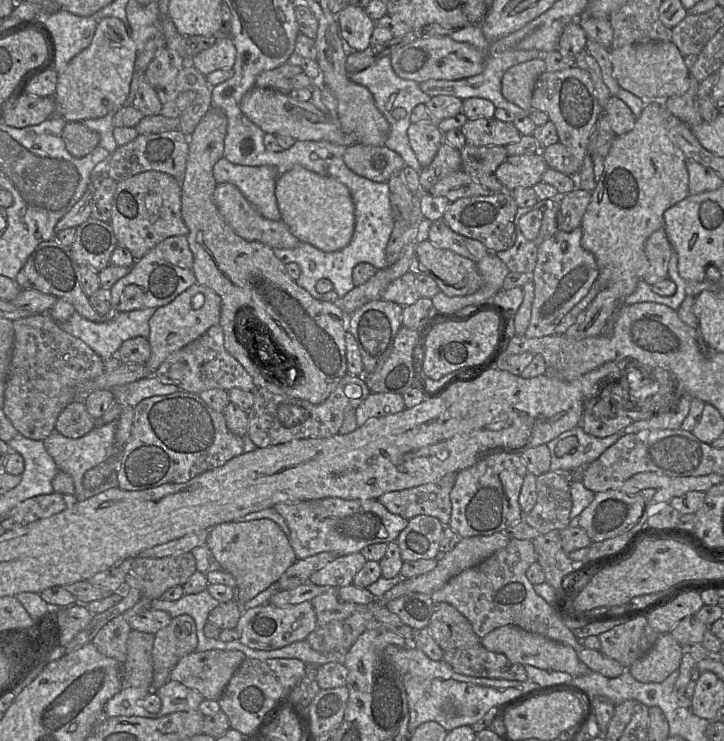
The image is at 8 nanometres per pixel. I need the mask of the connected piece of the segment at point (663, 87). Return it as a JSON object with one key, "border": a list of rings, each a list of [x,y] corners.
{"border":[[[672,41],[628,44],[610,49],[610,60],[613,77],[620,87],[646,101],[665,101],[683,95],[691,85],[684,57]]]}

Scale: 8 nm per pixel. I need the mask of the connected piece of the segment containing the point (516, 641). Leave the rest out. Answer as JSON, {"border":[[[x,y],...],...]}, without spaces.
{"border":[[[504,625],[492,630],[480,639],[480,644],[489,651],[504,654],[512,663],[532,665],[545,670],[562,671],[572,676],[584,676],[592,672],[586,664],[580,661],[576,651],[571,646],[526,631],[515,625]]]}

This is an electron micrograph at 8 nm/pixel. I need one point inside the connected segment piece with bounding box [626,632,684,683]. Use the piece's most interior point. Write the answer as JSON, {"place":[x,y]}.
{"place":[665,656]}

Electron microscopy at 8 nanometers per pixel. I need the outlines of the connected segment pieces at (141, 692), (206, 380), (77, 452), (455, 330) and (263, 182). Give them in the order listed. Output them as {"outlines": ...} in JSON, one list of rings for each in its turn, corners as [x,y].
{"outlines":[[[[124,686],[121,691],[106,702],[105,715],[109,717],[142,715],[145,718],[157,719],[157,714],[150,713],[139,705],[139,701],[151,691],[152,688],[147,687]]],[[[217,324],[211,326],[203,335],[183,348],[171,353],[158,367],[154,374],[163,384],[171,384],[181,390],[200,394],[209,389],[240,388],[254,392],[257,386],[244,367],[224,347],[224,333]]],[[[118,420],[97,426],[91,432],[80,438],[68,438],[58,431],[53,431],[43,440],[47,453],[54,459],[59,471],[64,471],[73,478],[75,486],[74,495],[79,501],[84,501],[107,489],[118,487],[118,474],[113,474],[102,485],[93,489],[88,489],[83,484],[86,472],[119,453],[115,441],[117,430]]],[[[492,311],[481,312],[467,322],[436,325],[426,340],[422,370],[432,380],[442,380],[463,369],[484,364],[495,352],[500,335],[501,318]]],[[[222,157],[213,167],[217,184],[231,183],[239,188],[245,198],[264,217],[280,220],[275,188],[279,178],[274,166],[244,166]]]]}

